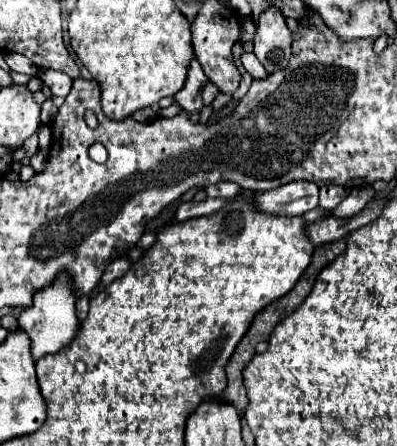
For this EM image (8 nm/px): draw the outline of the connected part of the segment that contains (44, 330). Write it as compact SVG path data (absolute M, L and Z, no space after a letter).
M61 271L55 281L43 289L39 289L33 297L33 305L25 307L19 315L19 327L31 337L31 353L35 359L41 359L43 355L57 353L59 349L65 349L79 333L79 319L75 311L77 297L73 293L71 277L67 271Z

